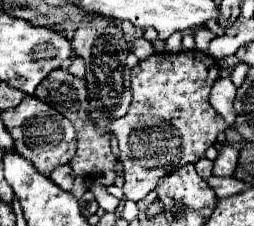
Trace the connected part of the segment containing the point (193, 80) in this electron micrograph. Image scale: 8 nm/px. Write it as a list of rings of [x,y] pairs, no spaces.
[[[182,51],[182,53],[156,53],[148,61],[138,61],[132,69],[132,105],[126,117],[112,121],[110,129],[118,137],[120,157],[124,163],[124,200],[140,201],[146,197],[160,181],[160,177],[170,175],[182,165],[196,163],[204,157],[204,151],[216,143],[220,131],[226,131],[226,121],[212,109],[208,97],[210,89],[220,77],[218,61],[200,51]]]

